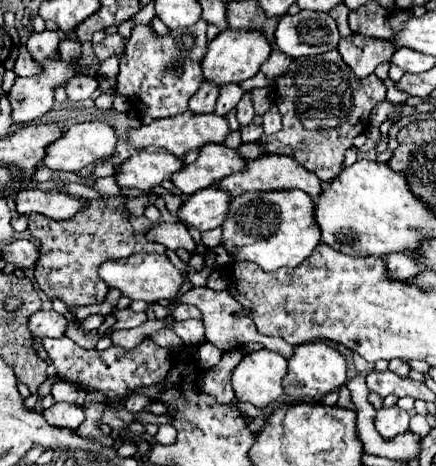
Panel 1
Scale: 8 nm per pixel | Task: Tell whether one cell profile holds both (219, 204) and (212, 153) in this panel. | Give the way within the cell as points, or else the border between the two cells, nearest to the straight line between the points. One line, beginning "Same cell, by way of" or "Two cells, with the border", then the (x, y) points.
Two cells, with the border (189, 196), (192, 196), (195, 192), (201, 191), (202, 189), (208, 188), (209, 186), (215, 185)

